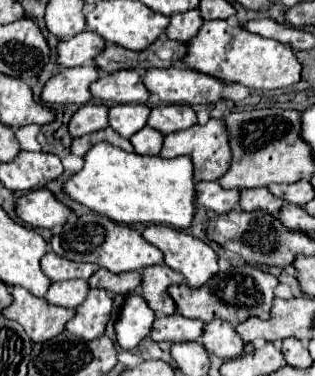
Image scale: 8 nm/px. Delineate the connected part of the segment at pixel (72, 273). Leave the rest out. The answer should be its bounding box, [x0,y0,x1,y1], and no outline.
[42,251,98,281]

